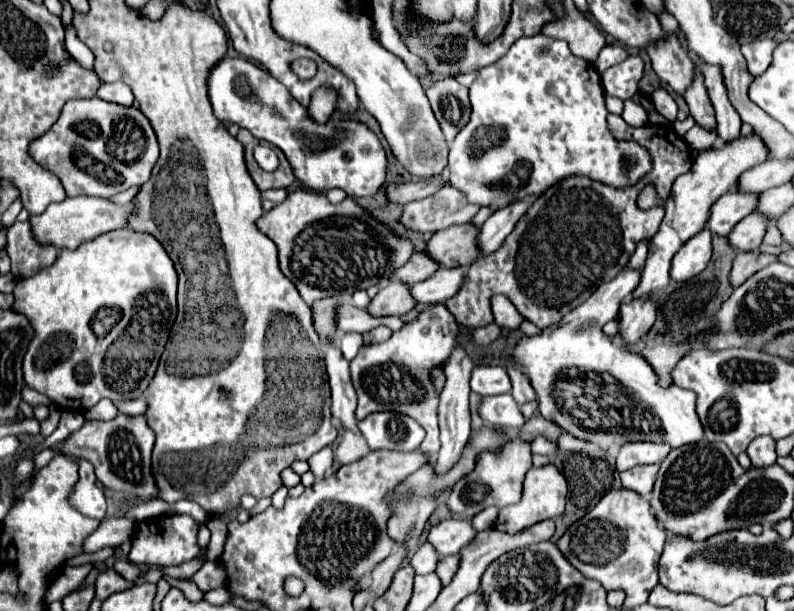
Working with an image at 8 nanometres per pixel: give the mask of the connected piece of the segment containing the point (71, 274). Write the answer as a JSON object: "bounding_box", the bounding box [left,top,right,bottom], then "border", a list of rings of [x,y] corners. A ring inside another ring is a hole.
{"bounding_box":[14,228,178,412],"border":[[[118,228],[84,242],[78,250],[62,250],[50,268],[40,270],[32,278],[22,278],[14,288],[14,310],[26,314],[36,330],[34,342],[30,342],[24,356],[26,384],[48,396],[60,408],[78,412],[90,410],[102,398],[110,398],[112,402],[140,398],[158,368],[176,318],[176,286],[178,274],[174,262],[164,246],[146,232]],[[104,306],[118,306],[122,310],[122,320],[106,336],[96,336],[92,318]]]}

